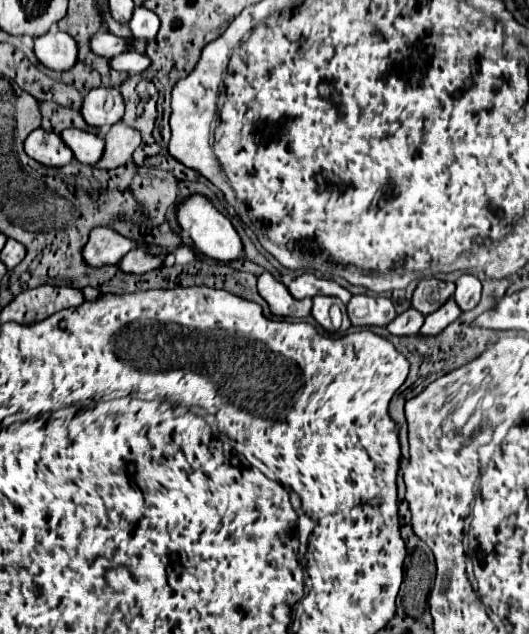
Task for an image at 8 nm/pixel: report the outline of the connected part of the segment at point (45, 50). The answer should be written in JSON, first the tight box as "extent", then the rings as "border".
{"extent":[35,32,77,72],"border":[[[55,32],[55,34],[45,34],[35,38],[35,56],[39,62],[51,70],[65,72],[71,70],[77,64],[77,42],[65,34],[65,32]]]}

